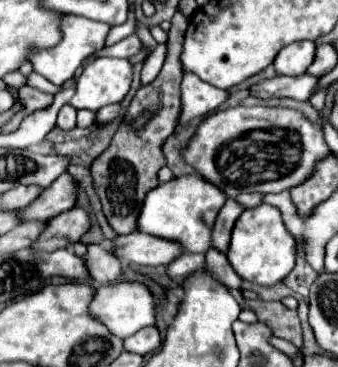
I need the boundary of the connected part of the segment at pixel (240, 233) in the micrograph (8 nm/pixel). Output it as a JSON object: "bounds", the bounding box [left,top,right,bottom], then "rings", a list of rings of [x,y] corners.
{"bounds":[226,204,296,286],"rings":[[[260,204],[256,208],[246,208],[236,220],[226,256],[234,272],[242,280],[248,280],[260,286],[274,286],[282,282],[284,276],[288,276],[288,272],[294,268],[296,242],[292,234],[284,228],[280,210],[270,204]]]}

